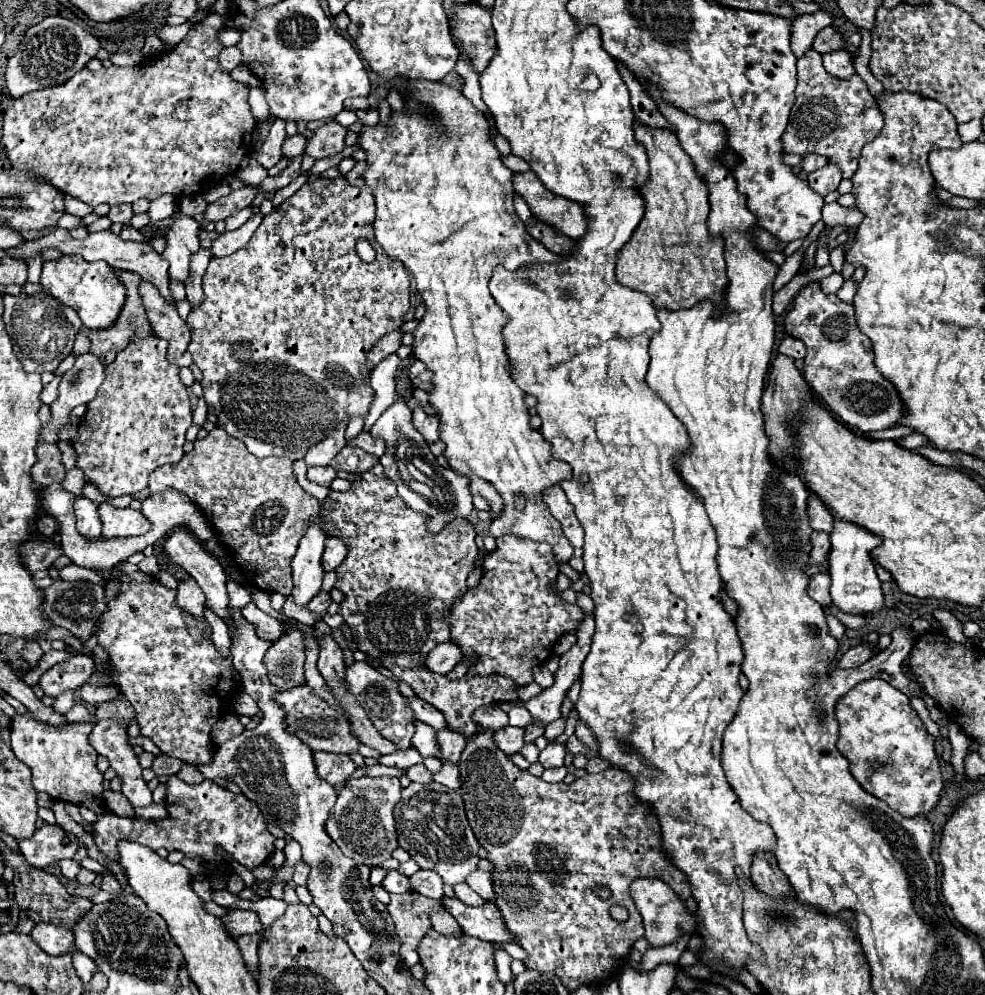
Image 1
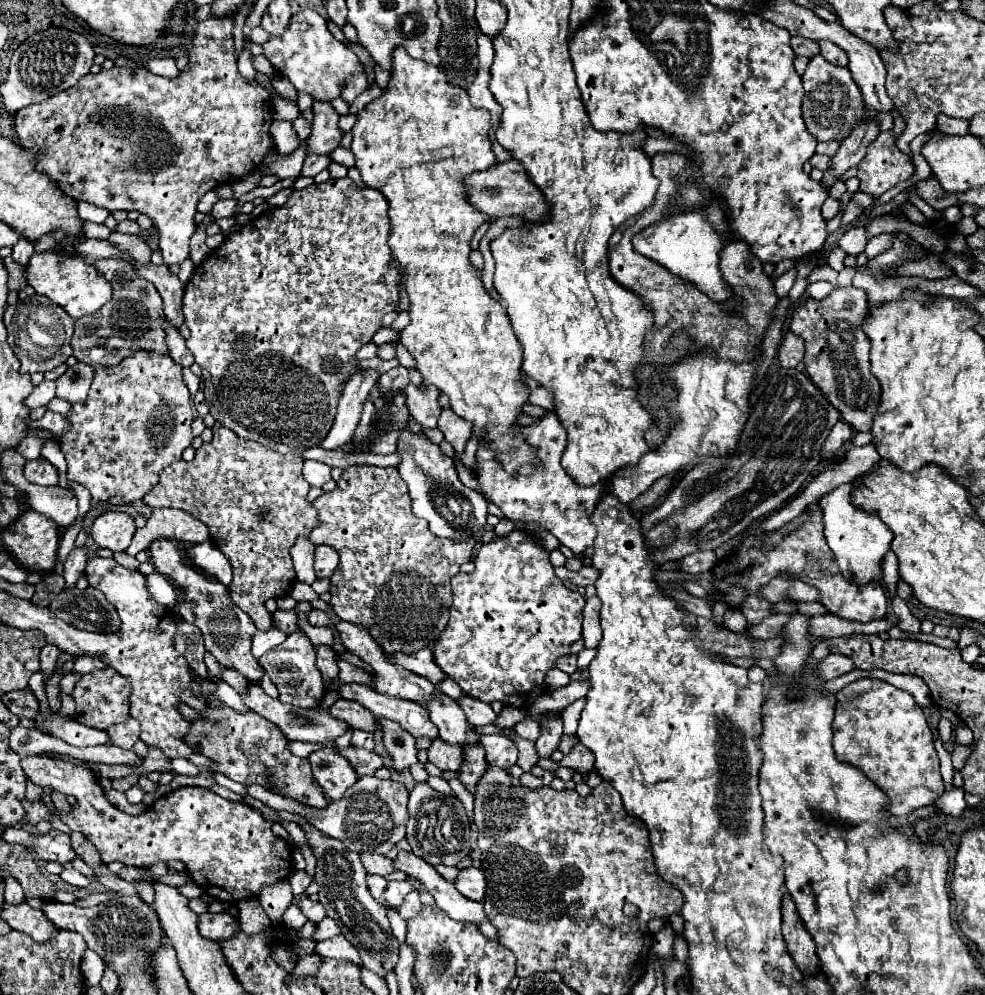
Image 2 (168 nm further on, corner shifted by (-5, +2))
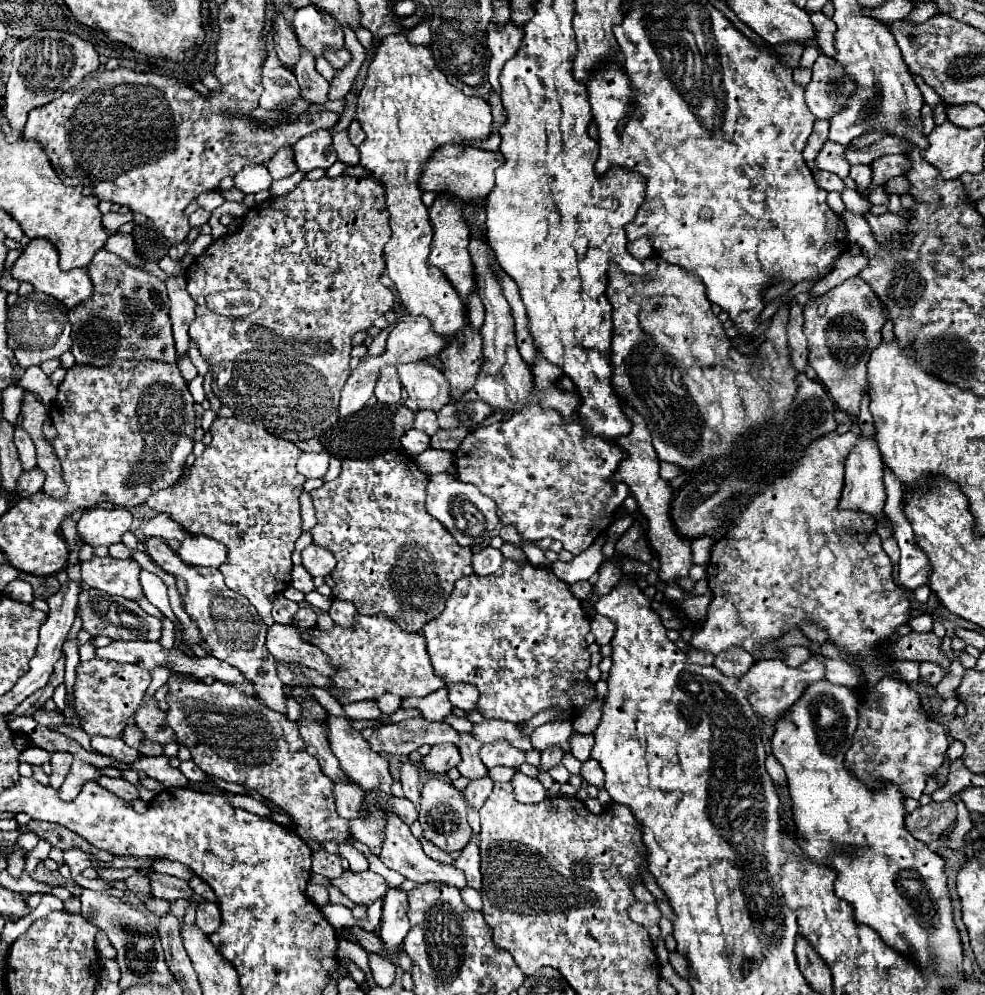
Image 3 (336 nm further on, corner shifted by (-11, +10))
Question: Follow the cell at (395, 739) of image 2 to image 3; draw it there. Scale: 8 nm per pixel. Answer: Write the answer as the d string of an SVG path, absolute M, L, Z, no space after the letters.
M411 762L404 764L400 770L400 781L405 797L419 807L419 765Z

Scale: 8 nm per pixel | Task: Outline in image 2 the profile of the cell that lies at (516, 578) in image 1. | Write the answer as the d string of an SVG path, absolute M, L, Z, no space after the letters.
M521 529L497 537L491 543L483 543L473 561L475 571L471 575L457 573L451 579L451 619L435 643L435 661L467 695L475 699L479 697L479 701L485 703L501 701L503 705L527 709L541 693L545 693L543 679L555 659L571 653L569 645L581 639L585 597L577 591L569 591L559 581L555 567L549 561L549 549L545 549L537 537Z

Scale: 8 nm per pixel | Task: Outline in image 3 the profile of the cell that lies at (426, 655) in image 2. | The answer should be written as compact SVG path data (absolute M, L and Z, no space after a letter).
M355 615L355 627L341 627L341 625L333 625L331 629L321 629L321 627L313 627L309 629L309 643L313 643L315 647L319 647L327 657L329 663L337 669L337 673L331 677L331 695L341 703L355 703L355 701L377 701L383 693L393 693L399 697L425 697L441 687L445 687L445 681L439 679L433 673L431 667L431 659L425 647L425 637L419 633L407 633L403 629L397 627L397 623L393 619L389 619L387 615Z

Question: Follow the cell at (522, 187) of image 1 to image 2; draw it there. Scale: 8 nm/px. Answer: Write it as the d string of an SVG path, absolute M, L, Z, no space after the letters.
M511 159L507 163L497 163L495 167L491 167L487 171L479 171L479 173L471 175L471 179L467 179L467 189L469 189L467 193L471 195L471 203L479 205L479 211L491 215L493 219L519 215L527 221L541 223L543 219L547 221L551 217L551 205L545 199L543 191L529 179L525 167L521 163L517 163L515 159Z

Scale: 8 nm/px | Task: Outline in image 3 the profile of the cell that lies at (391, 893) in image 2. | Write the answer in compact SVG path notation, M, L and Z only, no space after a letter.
M389 889L383 899L379 937L391 951L397 951L397 947L401 947L401 943L409 931L405 899L407 899L407 893L401 889Z

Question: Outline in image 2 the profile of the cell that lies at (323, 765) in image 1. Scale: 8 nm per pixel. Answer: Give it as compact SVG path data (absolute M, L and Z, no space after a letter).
M323 747L309 755L313 777L323 787L329 799L341 799L343 793L359 779L351 763L335 751L335 747Z

